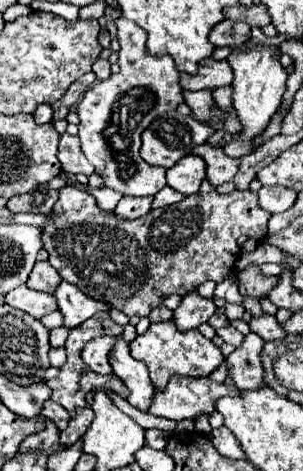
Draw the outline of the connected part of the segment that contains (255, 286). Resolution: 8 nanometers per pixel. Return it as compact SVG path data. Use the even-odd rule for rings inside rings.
M247 265L245 269L239 271L241 297L255 297L261 301L263 297L267 297L267 293L273 289L273 285L277 285L277 279L263 275L259 265Z

